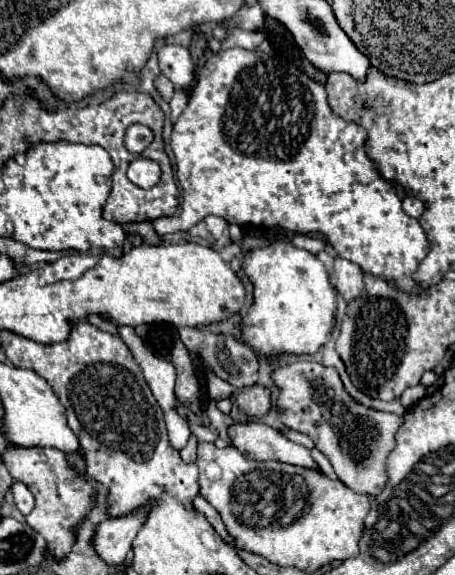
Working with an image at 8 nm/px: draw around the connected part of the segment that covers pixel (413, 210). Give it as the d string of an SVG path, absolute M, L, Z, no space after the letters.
M414 196L404 198L402 208L404 208L404 212L406 212L408 216L412 216L412 218L420 218L420 214L424 212L424 204L422 204L418 198L414 198Z

